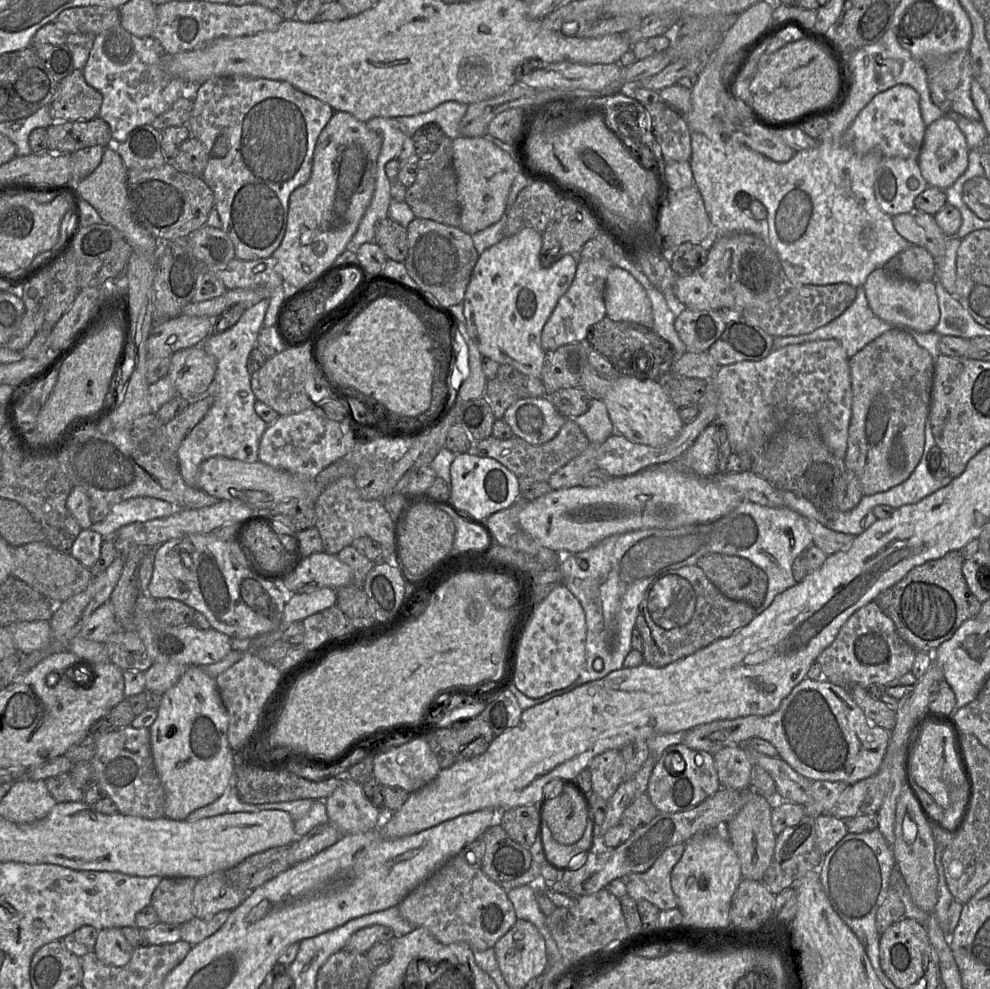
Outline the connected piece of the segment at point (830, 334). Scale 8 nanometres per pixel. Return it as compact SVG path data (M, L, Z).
M859 287L853 303L836 319L828 324L817 328L816 330L800 335L787 337L774 337L773 350L788 346L802 344L805 342L812 342L818 340L834 339L837 340L844 349L847 356L850 358L859 352L864 346L872 342L886 331L890 330L892 326L881 319L879 319L870 309L864 287Z

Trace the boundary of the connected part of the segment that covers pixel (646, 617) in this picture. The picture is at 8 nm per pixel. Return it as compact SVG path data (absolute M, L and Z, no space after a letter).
M697 565L659 575L645 592L635 626L643 639L644 663L662 668L728 637L749 624L756 610L724 596Z

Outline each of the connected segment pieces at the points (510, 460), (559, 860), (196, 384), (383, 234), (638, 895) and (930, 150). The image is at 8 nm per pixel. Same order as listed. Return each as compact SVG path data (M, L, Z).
M567 418L557 435L544 444L532 445L516 436L506 440L490 436L475 441L468 453L497 460L516 475L520 485L530 485L534 482L548 482L553 473L582 453L589 443L582 429Z
M587 820L586 829L581 839L571 845L562 845L554 840L545 821L542 842L546 858L550 865L569 866L592 849L594 844L594 824Z
M197 345L172 354L167 376L173 381L177 395L192 400L206 393L215 371L215 358Z
M389 216L376 223L373 242L381 247L387 259L404 263L408 254L406 228Z
M685 843L672 845L647 871L628 875L624 879L627 894L635 901L647 900L660 910L676 908L677 897L671 888L670 875L684 849Z
M944 115L926 127L918 155L920 171L929 186L945 191L965 173L968 166L968 154L969 148L965 135L954 119Z

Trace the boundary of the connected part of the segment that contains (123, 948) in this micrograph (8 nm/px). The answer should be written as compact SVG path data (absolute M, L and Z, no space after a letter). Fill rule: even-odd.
M107 928L99 931L92 952L105 964L123 967L129 962L133 950L119 928Z

